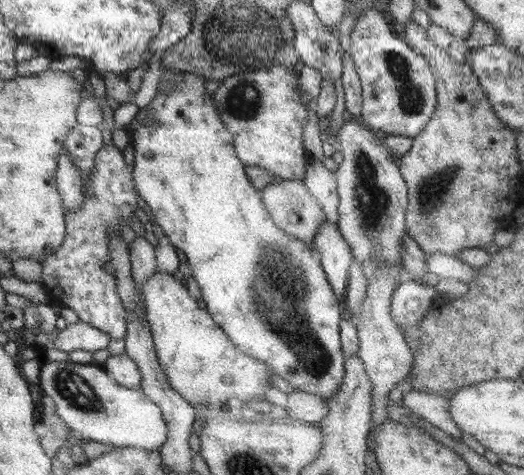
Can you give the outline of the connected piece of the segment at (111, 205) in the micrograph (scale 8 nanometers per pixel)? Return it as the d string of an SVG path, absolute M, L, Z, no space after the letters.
M113 142L106 143L107 145L103 145L102 149L97 151L95 156L95 165L93 165L93 169L91 169L91 175L89 175L89 179L87 179L87 182L83 183L84 188L82 189L82 194L84 195L84 202L83 205L80 205L76 210L71 210L70 212L65 211L65 223L66 223L66 235L65 235L65 241L63 241L63 245L61 247L57 248L55 250L55 253L52 253L51 255L47 255L47 257L44 257L42 259L42 270L41 270L41 281L42 287L46 291L46 295L48 299L50 299L50 304L56 304L59 305L61 308L67 307L69 309L72 309L80 319L81 322L88 323L89 325L92 325L93 327L96 327L97 329L100 329L103 333L106 333L110 339L124 339L127 326L126 326L126 313L127 310L125 309L125 306L123 305L122 299L119 297L118 291L117 291L117 280L113 275L110 275L109 273L105 272L103 270L103 265L105 263L110 262L110 251L109 251L109 239L107 239L107 234L109 232L113 232L113 234L117 234L117 236L121 235L121 227L119 226L122 221L126 221L126 223L131 223L131 215L136 215L135 211L138 209L137 205L137 199L138 199L138 189L136 188L135 182L132 179L132 169L127 166L127 163L125 163L124 154L123 151L117 149L117 147L114 146Z

